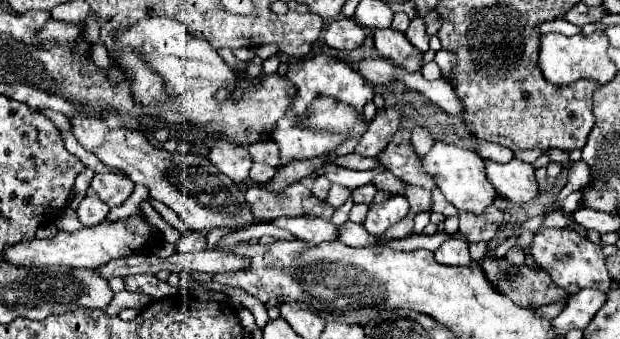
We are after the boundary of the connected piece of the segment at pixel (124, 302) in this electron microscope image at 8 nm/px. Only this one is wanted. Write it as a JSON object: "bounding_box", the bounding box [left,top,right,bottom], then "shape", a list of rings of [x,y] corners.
{"bounding_box":[107,290,153,316],"shape":[[[123,290],[123,292],[117,292],[117,294],[113,296],[111,304],[107,306],[107,314],[117,316],[117,314],[119,314],[121,310],[125,310],[125,308],[143,310],[143,308],[149,306],[151,302],[153,302],[153,298],[147,296],[147,294],[137,294],[137,292],[127,292],[127,290]]]}

